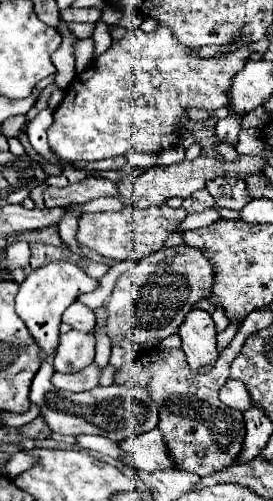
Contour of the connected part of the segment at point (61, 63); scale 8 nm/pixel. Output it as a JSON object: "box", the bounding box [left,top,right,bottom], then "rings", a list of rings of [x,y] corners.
{"box":[52,18,78,90],"rings":[[[60,18],[60,24],[58,24],[58,32],[62,34],[62,46],[52,54],[52,62],[56,66],[56,84],[64,90],[68,86],[68,82],[72,82],[72,78],[76,76],[74,72],[74,46],[78,42],[78,36],[68,28],[68,22],[64,22]]]}

